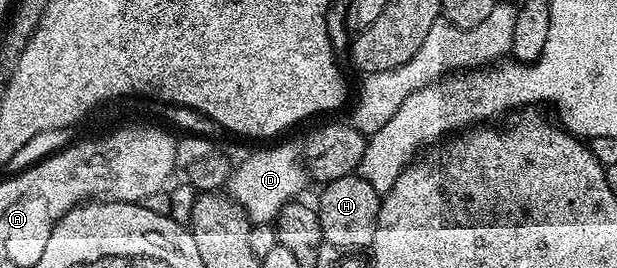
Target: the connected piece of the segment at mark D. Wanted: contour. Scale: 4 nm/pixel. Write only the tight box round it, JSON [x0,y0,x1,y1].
[229,142,308,224]

